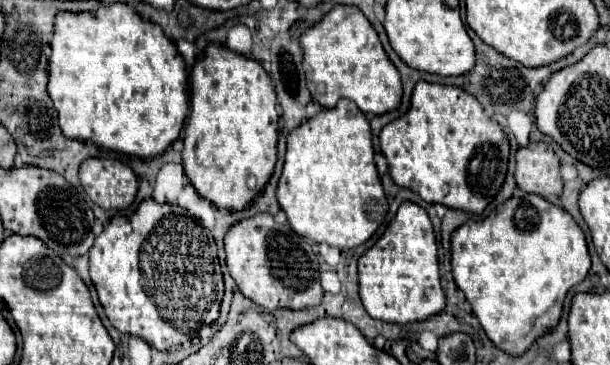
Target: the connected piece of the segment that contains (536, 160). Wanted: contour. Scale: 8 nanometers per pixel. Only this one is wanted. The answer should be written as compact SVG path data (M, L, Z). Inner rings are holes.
M531 142L515 154L515 182L521 190L555 198L563 190L559 158L547 142Z

